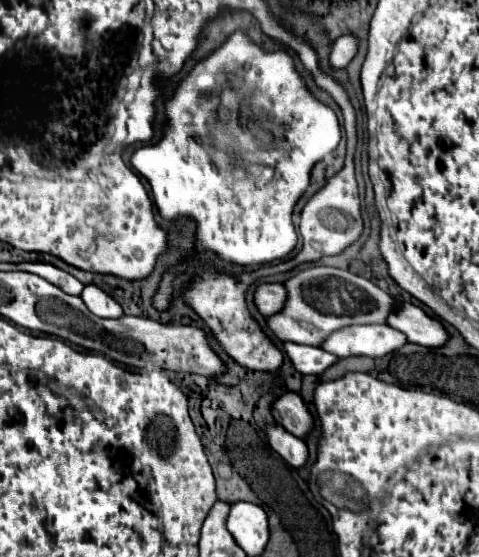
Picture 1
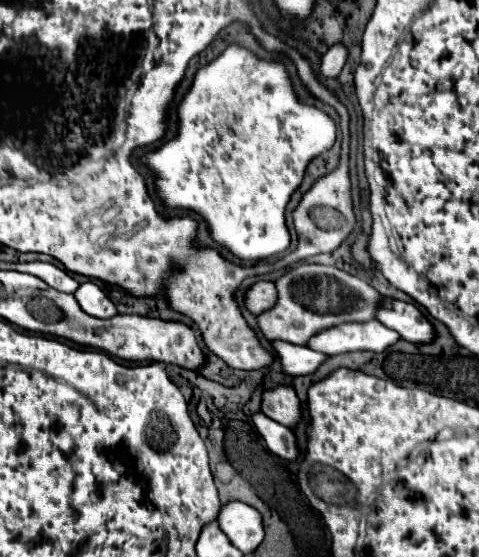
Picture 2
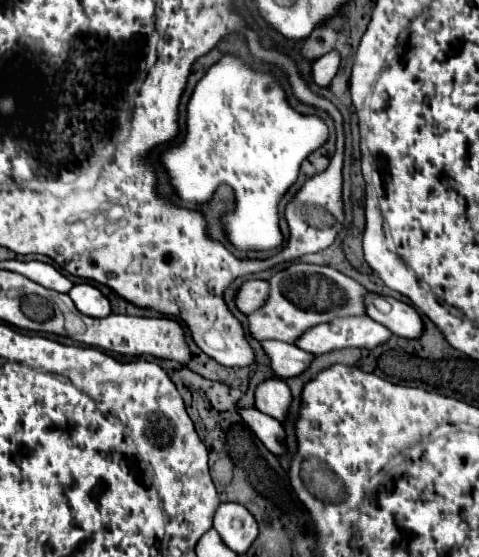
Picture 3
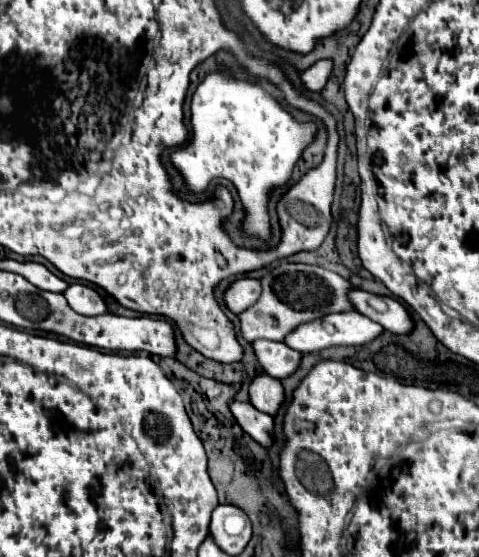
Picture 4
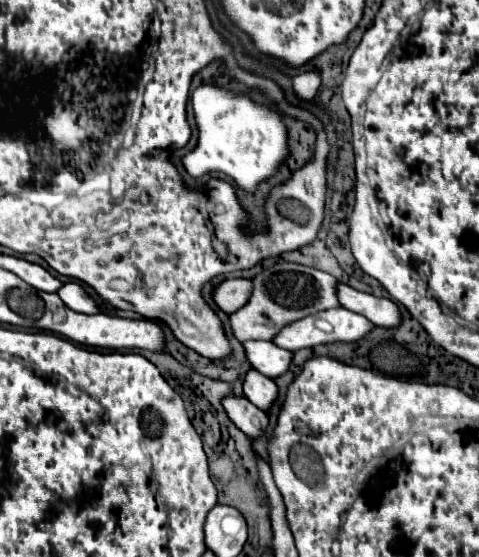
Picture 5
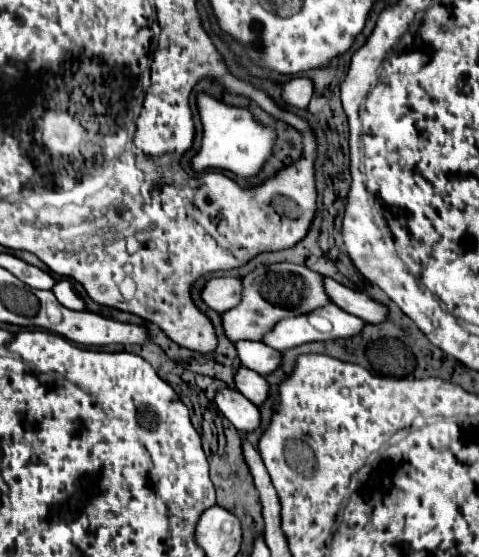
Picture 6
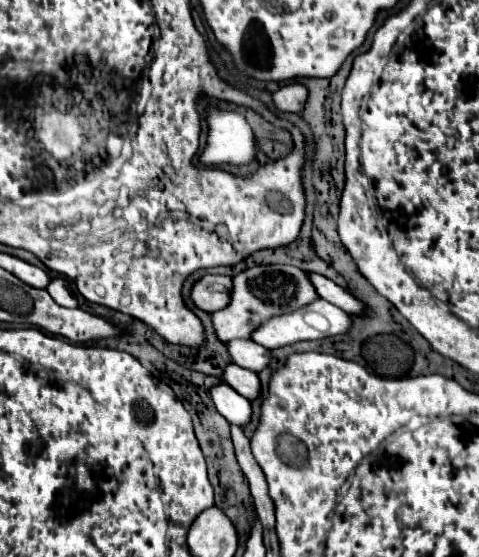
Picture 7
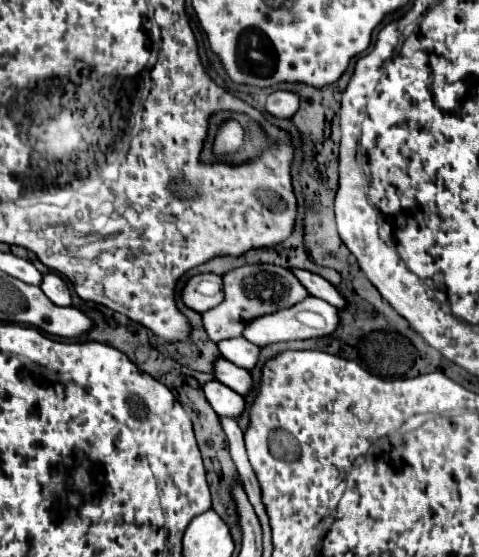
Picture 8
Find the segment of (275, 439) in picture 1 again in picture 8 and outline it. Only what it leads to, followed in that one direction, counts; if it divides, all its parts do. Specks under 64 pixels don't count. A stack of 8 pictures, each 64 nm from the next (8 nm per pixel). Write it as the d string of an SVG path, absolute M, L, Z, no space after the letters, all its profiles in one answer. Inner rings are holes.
M210 380L202 386L202 390L204 390L204 396L210 402L210 406L216 410L216 414L230 416L230 418L236 418L238 414L242 414L244 398L240 394L236 394L234 390L230 390L228 386L220 384L218 380Z

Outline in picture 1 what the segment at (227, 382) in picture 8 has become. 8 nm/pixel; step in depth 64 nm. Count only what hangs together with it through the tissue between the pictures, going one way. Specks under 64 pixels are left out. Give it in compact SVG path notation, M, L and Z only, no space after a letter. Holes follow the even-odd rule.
M296 392L280 394L272 404L272 416L280 426L284 426L290 434L298 438L304 438L314 426L306 404Z

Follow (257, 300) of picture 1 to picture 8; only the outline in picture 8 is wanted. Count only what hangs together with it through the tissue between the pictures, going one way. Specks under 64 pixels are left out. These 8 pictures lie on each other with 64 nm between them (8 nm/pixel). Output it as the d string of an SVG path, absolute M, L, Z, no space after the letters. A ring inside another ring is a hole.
M196 274L186 280L182 302L196 310L206 312L222 302L222 278L216 274Z

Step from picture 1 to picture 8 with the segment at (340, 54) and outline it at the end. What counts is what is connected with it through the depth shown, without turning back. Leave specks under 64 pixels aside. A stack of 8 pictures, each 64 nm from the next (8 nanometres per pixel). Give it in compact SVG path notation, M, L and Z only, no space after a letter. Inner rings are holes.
M274 92L266 98L266 110L276 118L292 118L298 110L298 96L292 92Z

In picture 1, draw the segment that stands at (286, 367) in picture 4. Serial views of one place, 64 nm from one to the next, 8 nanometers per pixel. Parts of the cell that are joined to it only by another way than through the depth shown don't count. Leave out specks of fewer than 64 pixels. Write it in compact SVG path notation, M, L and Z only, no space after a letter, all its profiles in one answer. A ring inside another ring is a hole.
M284 342L282 352L286 352L294 370L300 374L322 374L330 364L338 360L336 356L332 356L330 352L324 352L318 346L304 346L304 344L292 344L292 342Z

